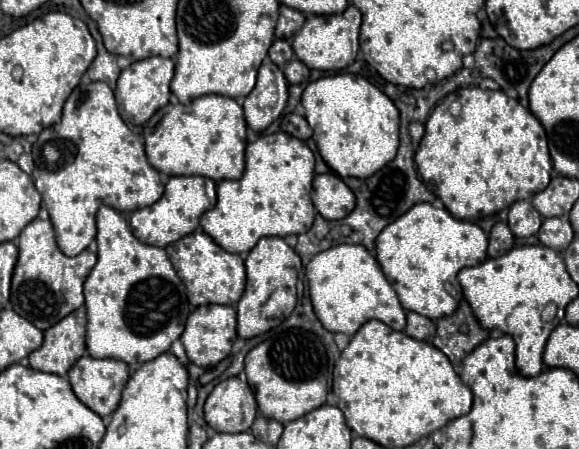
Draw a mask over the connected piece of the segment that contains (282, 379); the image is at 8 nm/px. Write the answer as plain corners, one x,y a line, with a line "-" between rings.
302,328
280,330
274,338
260,342
246,354
246,376
256,396
258,410
262,416
278,422
292,422
326,404
326,374
328,362
322,342
316,334

